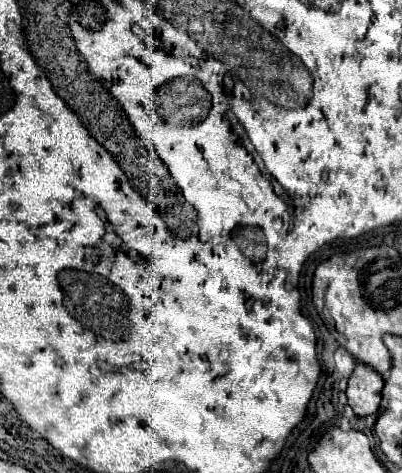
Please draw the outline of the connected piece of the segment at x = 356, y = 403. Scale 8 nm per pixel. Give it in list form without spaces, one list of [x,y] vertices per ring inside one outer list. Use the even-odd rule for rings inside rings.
[[[357,363],[353,375],[349,377],[349,387],[345,391],[347,401],[357,417],[367,417],[377,413],[383,385],[385,385],[383,377],[373,367],[365,363]]]

